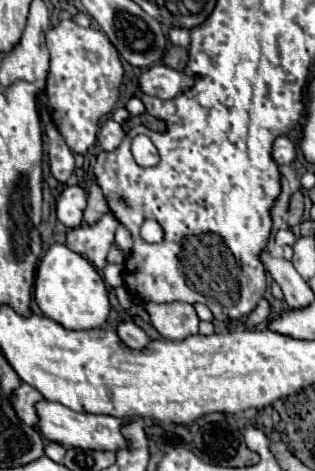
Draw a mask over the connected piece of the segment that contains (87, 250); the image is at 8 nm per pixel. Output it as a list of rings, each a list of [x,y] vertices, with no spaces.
[[[109,211],[105,213],[95,225],[81,223],[79,227],[71,229],[67,233],[67,247],[91,261],[97,269],[105,269],[107,265],[107,253],[113,243],[113,235],[119,221],[115,221],[115,215]]]

